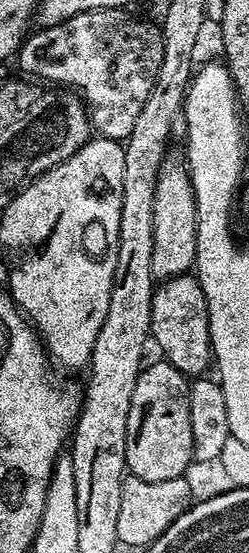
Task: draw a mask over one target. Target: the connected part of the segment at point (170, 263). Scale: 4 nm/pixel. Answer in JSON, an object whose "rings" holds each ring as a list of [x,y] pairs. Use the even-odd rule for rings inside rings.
{"rings":[[[164,158],[153,197],[153,277],[156,281],[186,275],[195,266],[197,209],[187,164],[182,158]]]}

